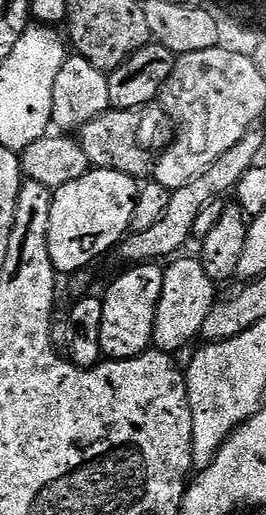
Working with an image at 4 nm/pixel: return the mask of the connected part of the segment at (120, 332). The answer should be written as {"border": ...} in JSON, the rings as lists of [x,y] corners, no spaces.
{"border":[[[158,263],[136,264],[123,271],[127,272],[121,273],[120,276],[108,286],[107,293],[102,293],[101,296],[103,301],[103,313],[101,314],[101,350],[103,351],[103,356],[106,357],[107,360],[128,360],[134,356],[139,356],[141,353],[148,351],[148,349],[152,347],[151,339],[153,338],[153,322],[155,321],[155,315],[157,314],[157,302],[161,298],[164,269],[160,267]]]}

